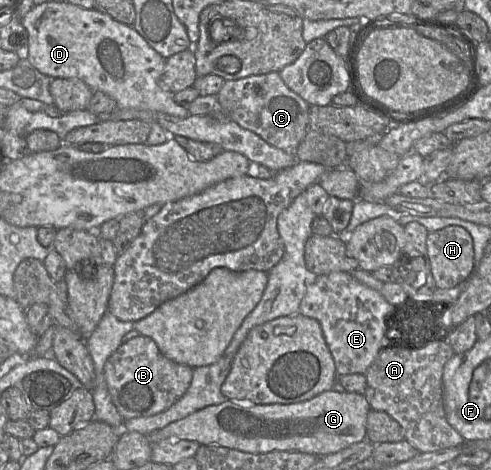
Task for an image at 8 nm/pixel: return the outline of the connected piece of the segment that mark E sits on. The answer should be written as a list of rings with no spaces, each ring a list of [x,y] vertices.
[[[334,271],[317,275],[306,290],[299,306],[298,313],[316,319],[322,328],[325,341],[333,356],[337,376],[353,373],[366,373],[380,352],[389,347],[389,339],[385,336],[385,324],[395,305],[390,304],[380,292],[357,280],[351,272]]]

